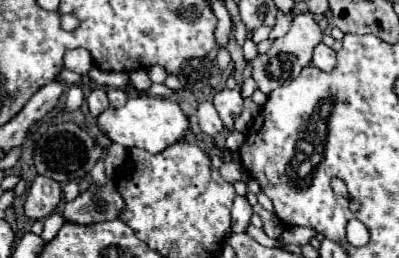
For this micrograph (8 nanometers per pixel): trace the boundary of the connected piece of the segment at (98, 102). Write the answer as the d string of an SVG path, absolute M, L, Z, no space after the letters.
M93 89L87 97L87 105L89 105L89 111L91 115L97 115L97 111L101 111L101 107L107 107L109 101L107 101L107 93L103 89Z

